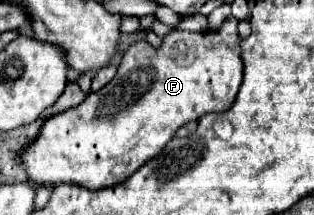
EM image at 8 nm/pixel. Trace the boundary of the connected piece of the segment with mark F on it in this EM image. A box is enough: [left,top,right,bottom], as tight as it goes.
[22,17,242,191]

